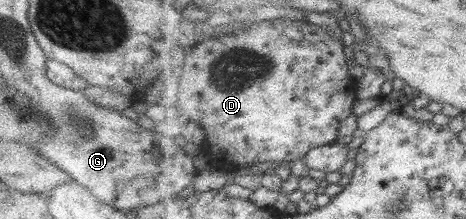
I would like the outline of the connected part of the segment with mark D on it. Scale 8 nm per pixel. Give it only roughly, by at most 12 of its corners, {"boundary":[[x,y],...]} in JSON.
{"boundary":[[257,18],[183,52],[161,114],[234,172],[334,144],[346,47]]}

